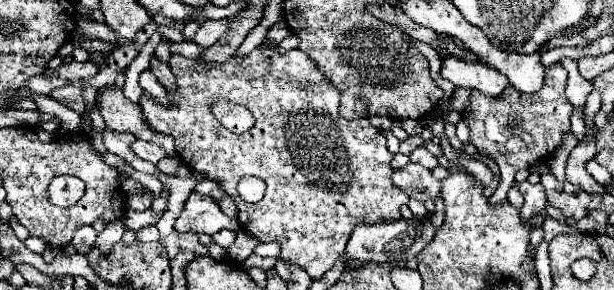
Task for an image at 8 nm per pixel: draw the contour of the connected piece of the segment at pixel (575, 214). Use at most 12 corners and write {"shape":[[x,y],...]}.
{"shape":[[541,175],[547,201],[569,225],[585,217],[591,195],[579,185]]}

